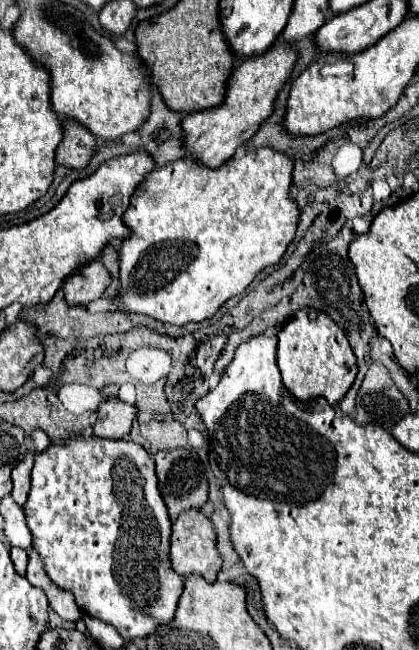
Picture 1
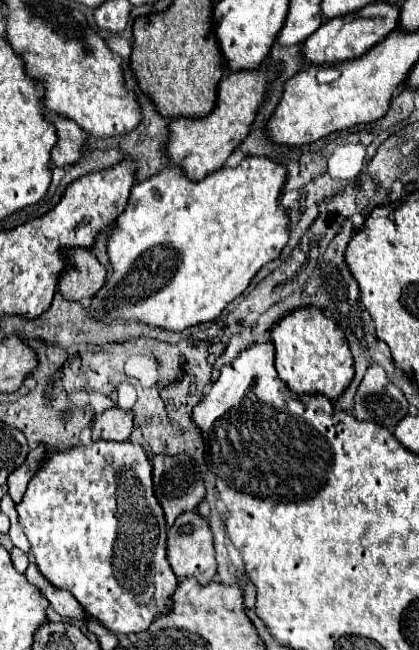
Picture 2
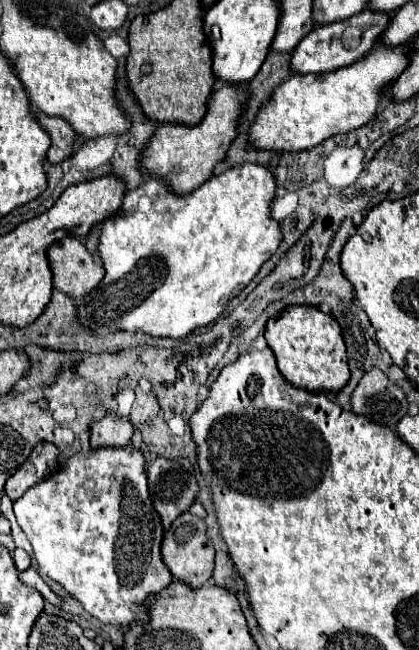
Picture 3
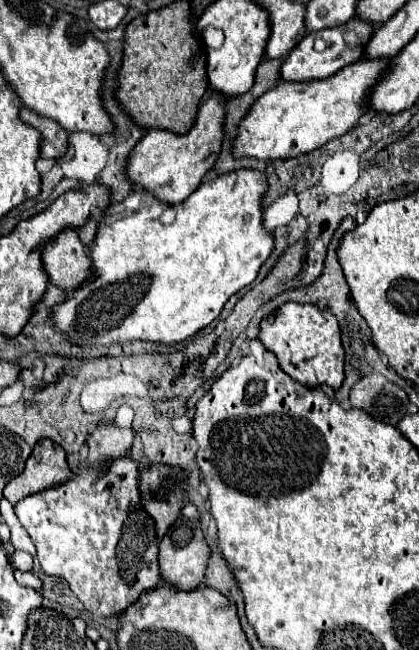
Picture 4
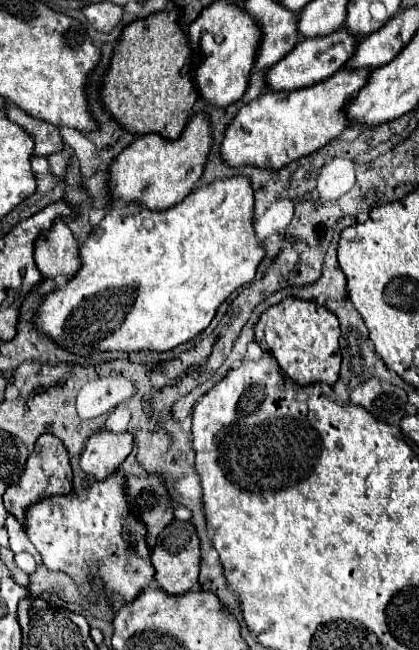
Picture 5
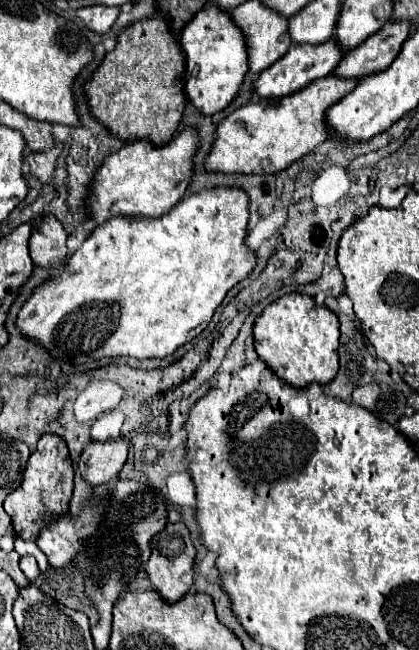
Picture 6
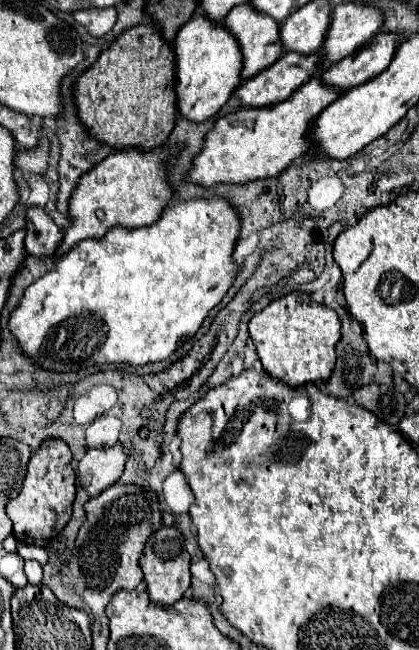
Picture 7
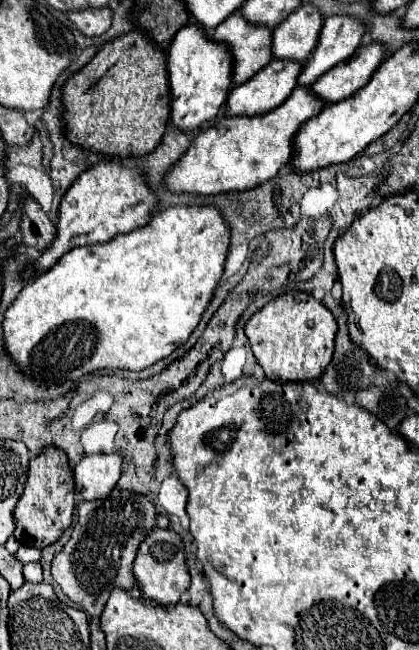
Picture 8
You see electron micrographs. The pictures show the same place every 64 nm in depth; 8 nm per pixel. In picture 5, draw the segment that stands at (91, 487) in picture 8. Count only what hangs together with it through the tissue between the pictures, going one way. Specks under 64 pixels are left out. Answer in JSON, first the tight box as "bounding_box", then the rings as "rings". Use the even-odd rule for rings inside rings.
{"bounding_box":[80,432,132,482],"rings":[[[96,432],[88,438],[80,456],[80,468],[96,482],[112,476],[132,450],[132,434]]]}

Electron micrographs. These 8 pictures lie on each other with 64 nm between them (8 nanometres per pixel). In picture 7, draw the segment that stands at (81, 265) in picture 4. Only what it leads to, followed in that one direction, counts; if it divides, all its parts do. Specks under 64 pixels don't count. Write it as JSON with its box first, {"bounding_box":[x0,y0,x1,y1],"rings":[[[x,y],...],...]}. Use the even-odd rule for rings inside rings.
{"bounding_box":[24,206,62,258],"rings":[[[38,206],[30,208],[26,218],[28,218],[28,222],[26,222],[26,228],[24,228],[26,230],[24,244],[26,244],[28,254],[40,256],[40,258],[52,256],[56,246],[58,246],[58,242],[62,240],[62,230]]]}

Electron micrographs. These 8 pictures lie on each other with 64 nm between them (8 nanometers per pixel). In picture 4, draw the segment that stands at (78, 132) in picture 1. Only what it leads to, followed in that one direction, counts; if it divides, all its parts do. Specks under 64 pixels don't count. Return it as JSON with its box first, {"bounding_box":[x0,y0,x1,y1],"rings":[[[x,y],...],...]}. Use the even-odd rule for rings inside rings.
{"bounding_box":[20,108,68,158],"rings":[[[20,108],[20,120],[36,128],[42,136],[40,140],[40,158],[60,158],[68,148],[68,132],[50,118],[38,116],[28,108]]]}

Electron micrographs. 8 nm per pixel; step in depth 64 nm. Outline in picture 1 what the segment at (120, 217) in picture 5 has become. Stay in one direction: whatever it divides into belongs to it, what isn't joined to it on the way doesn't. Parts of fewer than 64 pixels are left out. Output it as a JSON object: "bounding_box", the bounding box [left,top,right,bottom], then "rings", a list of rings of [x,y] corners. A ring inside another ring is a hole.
{"bounding_box":[112,148,298,326],"rings":[[[260,148],[260,150],[250,150],[240,160],[228,160],[226,164],[222,164],[216,170],[202,168],[196,162],[192,162],[190,158],[180,158],[176,162],[170,162],[168,166],[162,166],[162,168],[156,168],[154,172],[150,172],[136,186],[136,190],[132,194],[132,200],[130,200],[130,206],[122,216],[124,218],[124,226],[130,230],[130,236],[122,238],[122,242],[120,242],[118,250],[116,250],[118,252],[120,272],[118,272],[118,290],[112,296],[112,300],[120,304],[122,312],[146,314],[146,316],[152,316],[152,318],[156,318],[160,322],[174,324],[174,326],[186,326],[188,322],[202,322],[202,320],[212,318],[224,302],[228,302],[232,296],[242,294],[262,268],[280,262],[282,254],[286,252],[288,244],[292,242],[294,232],[296,232],[296,222],[298,222],[298,206],[288,196],[290,186],[292,186],[292,168],[294,168],[294,164],[292,164],[292,160],[288,156],[284,156],[280,152],[274,152],[270,148]]]}

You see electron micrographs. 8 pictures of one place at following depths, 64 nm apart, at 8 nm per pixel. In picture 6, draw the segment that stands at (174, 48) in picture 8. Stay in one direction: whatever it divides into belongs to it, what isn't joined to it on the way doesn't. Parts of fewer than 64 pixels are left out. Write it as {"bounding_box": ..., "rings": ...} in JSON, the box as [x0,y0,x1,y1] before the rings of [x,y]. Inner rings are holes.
{"bounding_box":[180,6,248,116],"rings":[[[204,6],[184,26],[180,34],[180,46],[186,64],[184,92],[188,104],[192,104],[202,116],[212,116],[224,110],[236,96],[248,70],[248,52],[240,28],[230,22],[228,14],[220,14],[220,10],[212,10],[212,6]]]}

